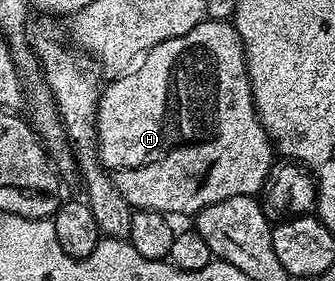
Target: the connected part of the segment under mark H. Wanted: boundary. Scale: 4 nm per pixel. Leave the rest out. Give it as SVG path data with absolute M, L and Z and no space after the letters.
M202 20L186 35L158 43L138 71L109 80L96 112L96 154L133 210L195 215L234 195L259 194L274 166L274 146L256 114L244 44L235 24L231 20Z

